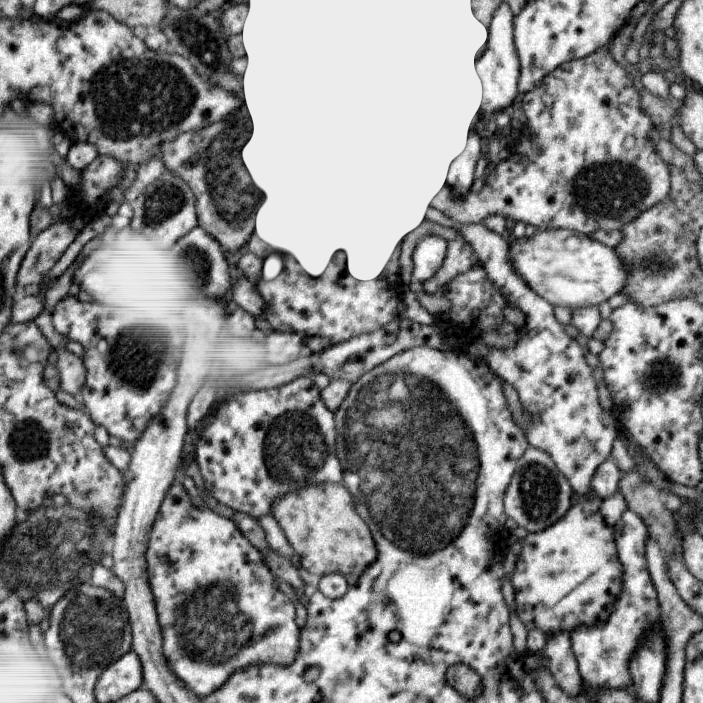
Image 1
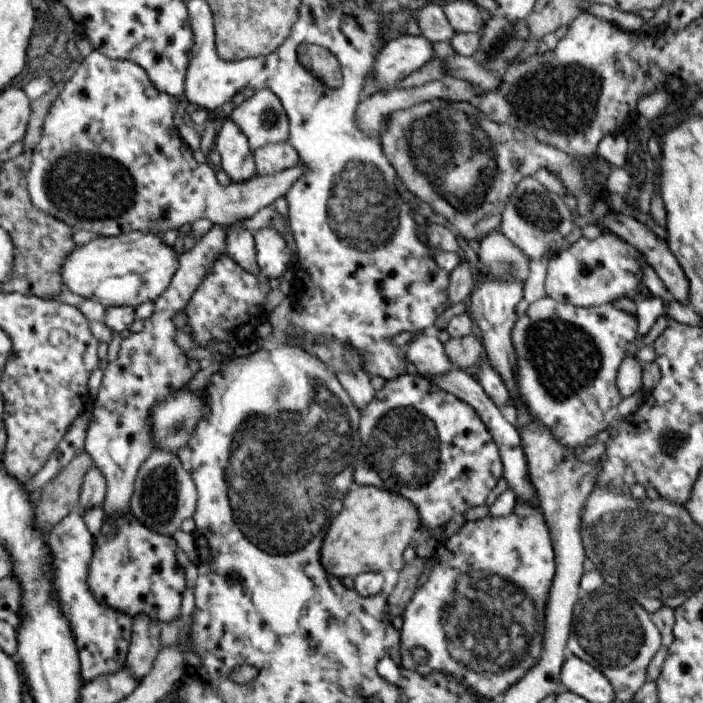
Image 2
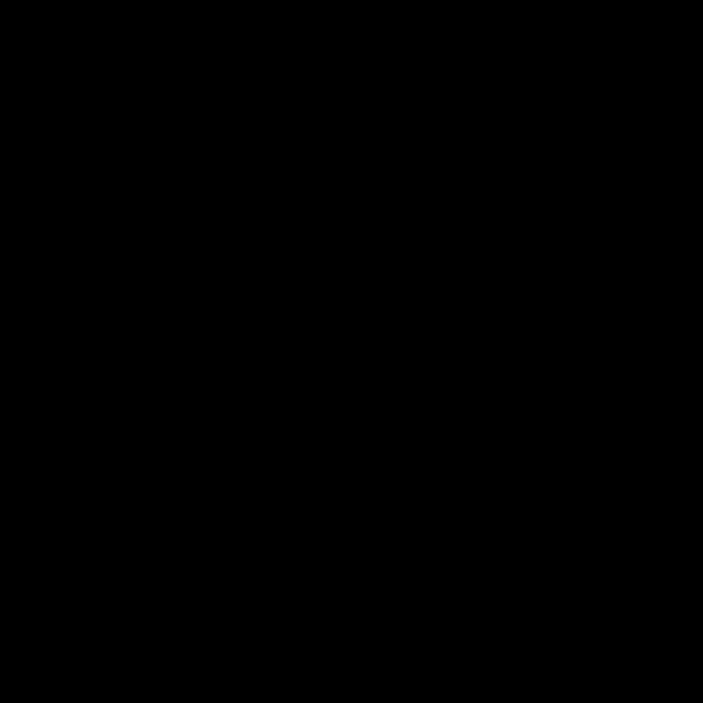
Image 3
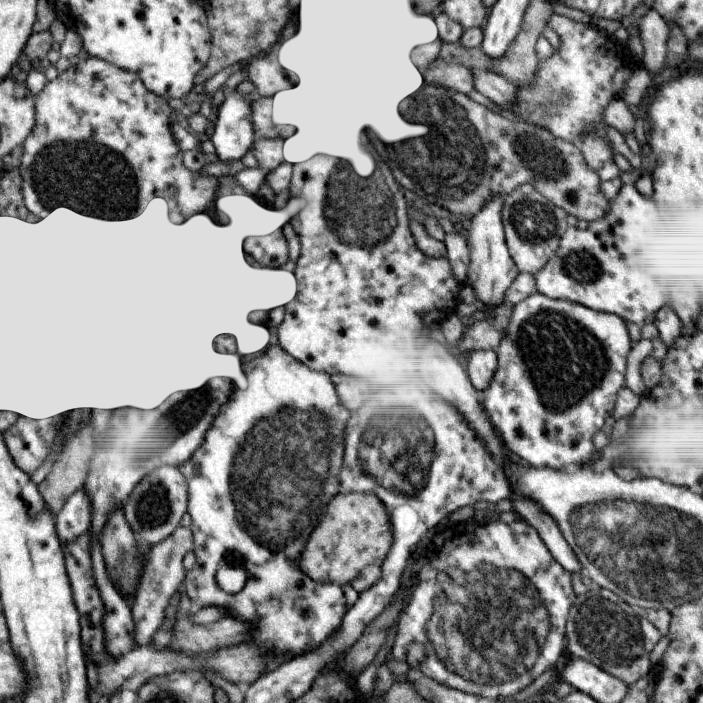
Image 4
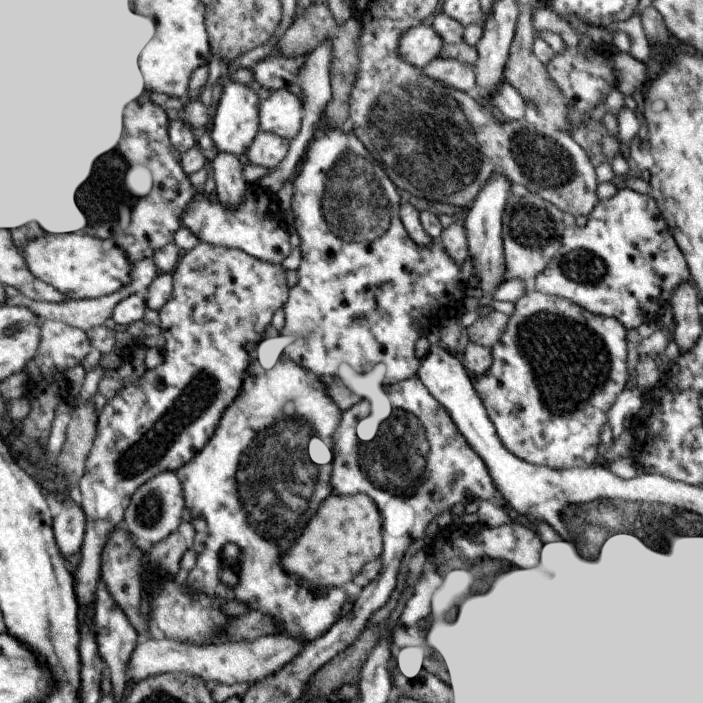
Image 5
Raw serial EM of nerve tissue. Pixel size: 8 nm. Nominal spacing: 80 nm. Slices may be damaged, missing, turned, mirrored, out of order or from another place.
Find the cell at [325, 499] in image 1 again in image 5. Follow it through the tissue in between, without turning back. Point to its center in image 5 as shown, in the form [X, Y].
[347, 534]

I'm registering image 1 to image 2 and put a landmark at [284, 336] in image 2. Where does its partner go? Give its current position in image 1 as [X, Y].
[418, 336]

